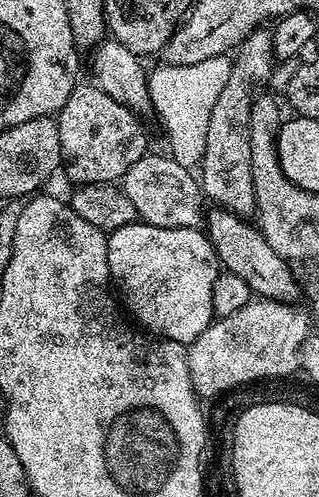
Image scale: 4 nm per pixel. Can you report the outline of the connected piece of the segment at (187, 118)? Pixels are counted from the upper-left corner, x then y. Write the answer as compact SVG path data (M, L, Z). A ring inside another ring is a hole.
M213 57L204 59L204 63L192 63L191 65L159 64L159 69L151 68L148 73L150 82L150 104L153 112L158 112L162 125L166 128L166 141L170 144L169 152L180 166L193 170L200 161L200 123L205 123L221 89L226 82L228 61L226 57Z

